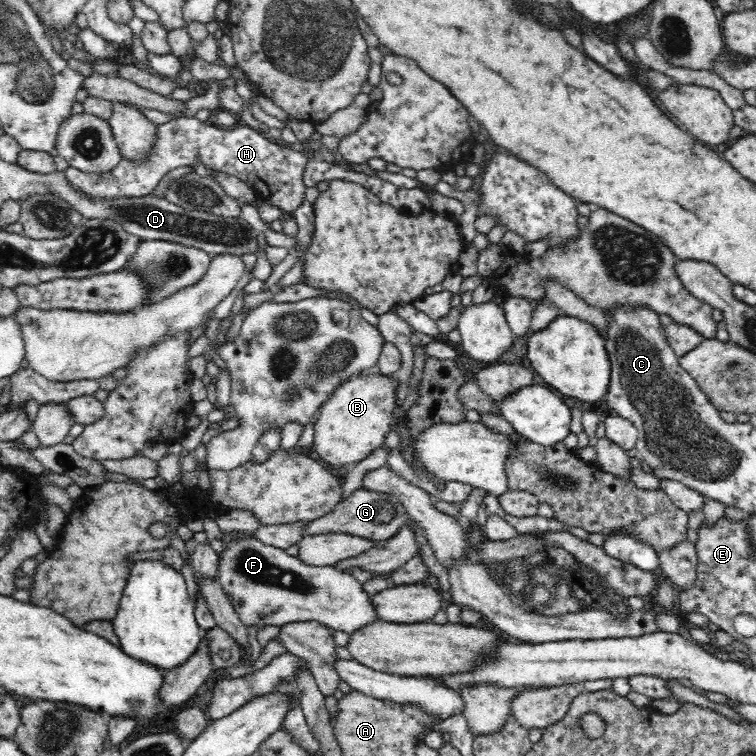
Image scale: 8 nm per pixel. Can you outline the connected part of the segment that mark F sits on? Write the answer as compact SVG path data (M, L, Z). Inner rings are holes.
M240 532L226 534L226 538L225 550L219 554L217 580L247 627L254 624L280 627L290 622L318 621L328 628L352 635L362 626L380 621L378 613L374 612L371 596L364 591L363 584L336 566L308 566L298 556L289 556L284 550L264 545L258 539L242 537Z

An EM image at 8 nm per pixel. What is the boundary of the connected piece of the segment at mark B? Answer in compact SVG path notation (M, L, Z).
M359 373L340 384L321 406L314 423L312 447L332 467L332 471L364 460L372 450L384 444L393 422L397 386L396 377L388 378L383 374L364 376Z

